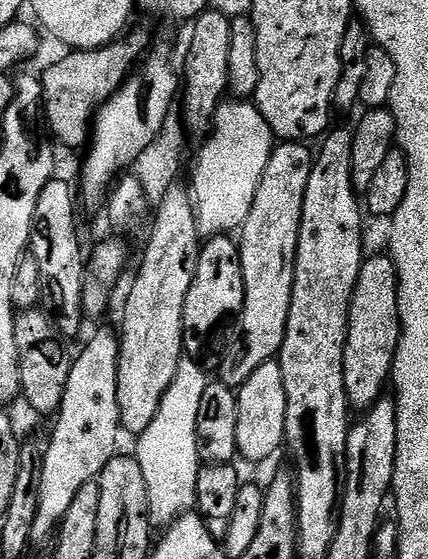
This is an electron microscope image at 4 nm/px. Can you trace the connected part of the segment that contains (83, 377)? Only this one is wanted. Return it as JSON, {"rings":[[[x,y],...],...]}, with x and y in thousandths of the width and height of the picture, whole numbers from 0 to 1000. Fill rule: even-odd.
{"rings":[[[238,587],[192,623],[185,637],[171,639],[159,691],[150,698],[145,723],[136,728],[131,750],[124,753],[126,775],[117,780],[117,796],[105,796],[98,810],[98,846],[93,848],[93,905],[84,912],[84,936],[75,941],[75,968],[93,970],[133,953],[150,919],[159,919],[159,905],[187,884],[194,869],[222,864],[229,852],[252,834],[264,816],[278,814],[276,773],[285,766],[280,726],[276,725],[276,619],[280,608],[252,589]]]}

